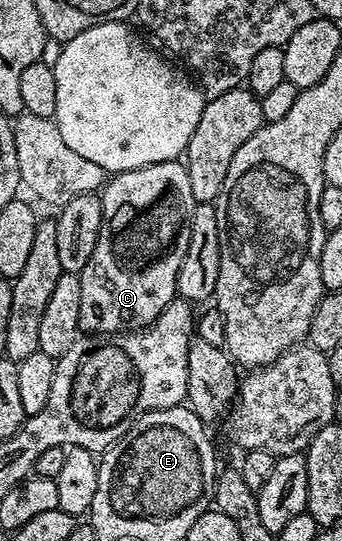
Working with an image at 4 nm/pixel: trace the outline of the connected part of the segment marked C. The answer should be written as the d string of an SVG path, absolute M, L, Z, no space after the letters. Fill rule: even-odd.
M180 161L117 171L104 183L99 197L102 225L90 261L78 272L82 285L80 330L90 335L107 336L138 331L149 327L162 309L177 298L178 269L182 269L190 245L190 217L197 204L190 193L190 173Z

